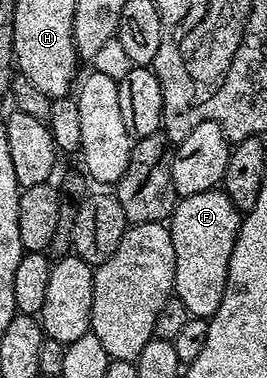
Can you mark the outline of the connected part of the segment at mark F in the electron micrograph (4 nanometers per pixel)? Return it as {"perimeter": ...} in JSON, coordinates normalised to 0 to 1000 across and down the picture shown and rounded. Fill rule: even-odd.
{"perimeter":[[[843,505],[753,508],[670,526],[652,566],[629,585],[644,619],[644,661],[659,661],[659,735],[652,738],[652,780],[704,810],[715,839],[783,841],[809,831],[824,799],[839,788],[839,767],[854,746],[854,693],[869,683],[869,661],[884,651],[891,611],[906,595],[910,563],[846,519]]]}

